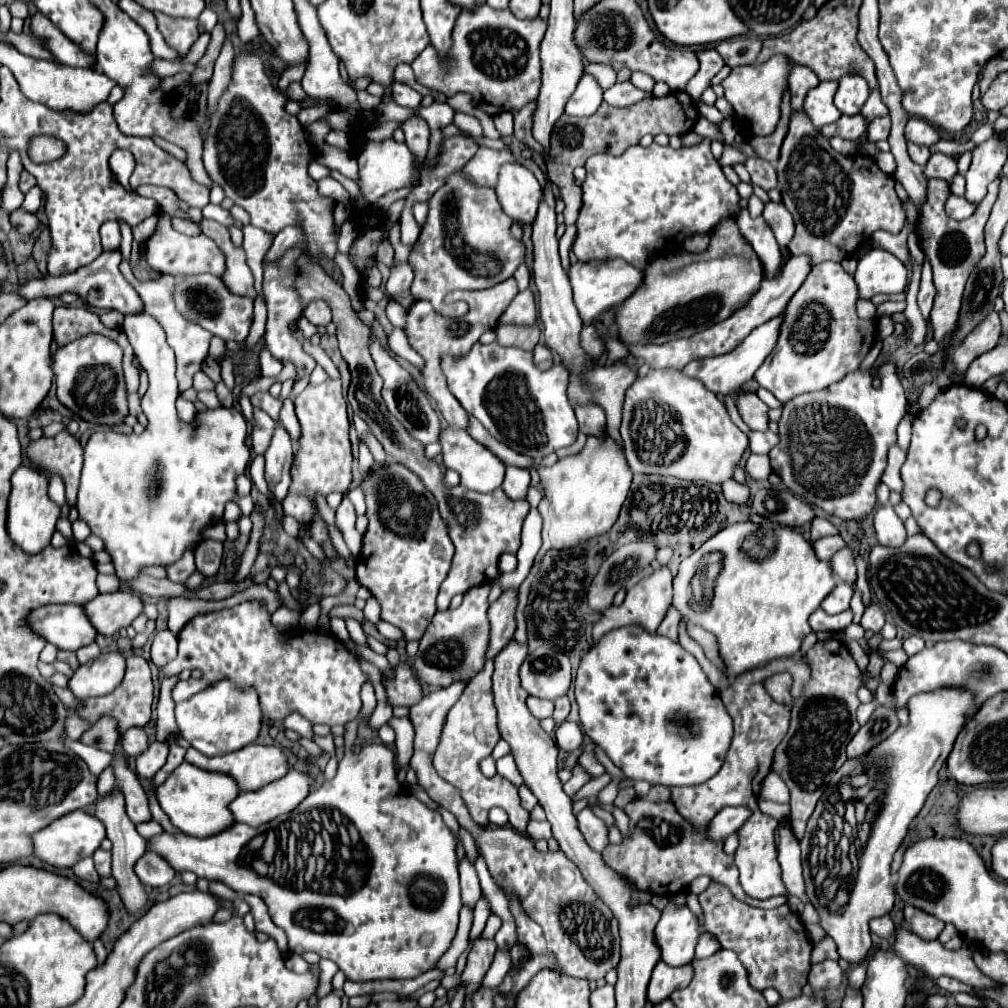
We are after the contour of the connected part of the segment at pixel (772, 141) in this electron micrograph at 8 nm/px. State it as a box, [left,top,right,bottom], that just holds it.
[750,92,792,164]

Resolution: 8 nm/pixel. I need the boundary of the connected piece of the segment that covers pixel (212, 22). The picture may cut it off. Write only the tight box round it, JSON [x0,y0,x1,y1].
[198,8,216,32]

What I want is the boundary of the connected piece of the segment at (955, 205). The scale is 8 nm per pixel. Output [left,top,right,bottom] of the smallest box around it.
[944,194,976,220]

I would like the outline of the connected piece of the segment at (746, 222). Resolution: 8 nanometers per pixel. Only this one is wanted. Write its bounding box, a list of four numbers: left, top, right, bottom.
[736,206,782,278]

